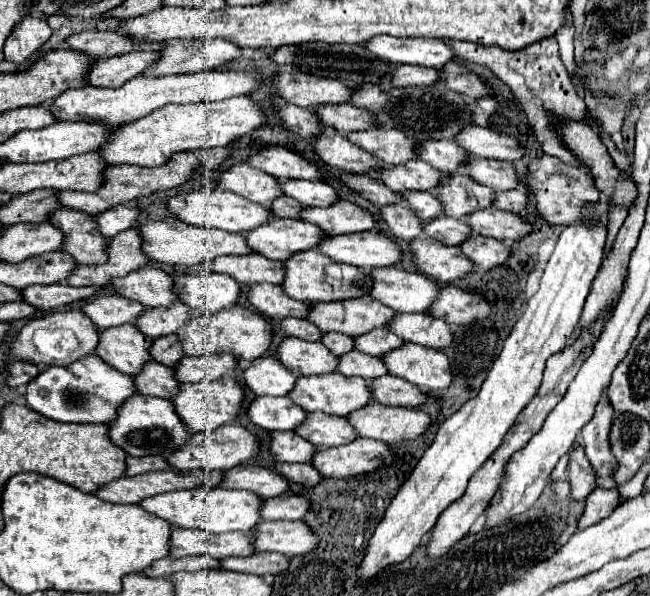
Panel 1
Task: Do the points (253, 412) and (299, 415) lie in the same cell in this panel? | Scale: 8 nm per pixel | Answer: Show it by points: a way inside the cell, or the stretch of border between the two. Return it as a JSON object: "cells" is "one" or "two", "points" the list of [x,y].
{"cells":"one","points":[[270,424]]}

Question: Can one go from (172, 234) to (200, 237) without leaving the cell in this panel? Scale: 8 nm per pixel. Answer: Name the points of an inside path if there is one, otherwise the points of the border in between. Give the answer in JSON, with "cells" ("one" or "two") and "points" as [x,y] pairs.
{"cells":"one","points":[[186,240]]}

